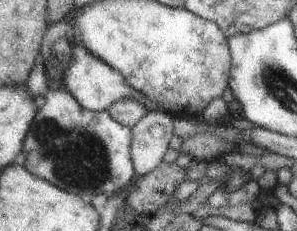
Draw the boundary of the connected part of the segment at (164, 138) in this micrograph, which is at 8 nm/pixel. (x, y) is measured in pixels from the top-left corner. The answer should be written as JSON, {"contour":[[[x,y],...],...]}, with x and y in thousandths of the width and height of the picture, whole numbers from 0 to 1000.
{"contour":[[[529,476],[495,481],[438,554],[434,667],[455,766],[519,732],[579,602],[582,511]]]}

